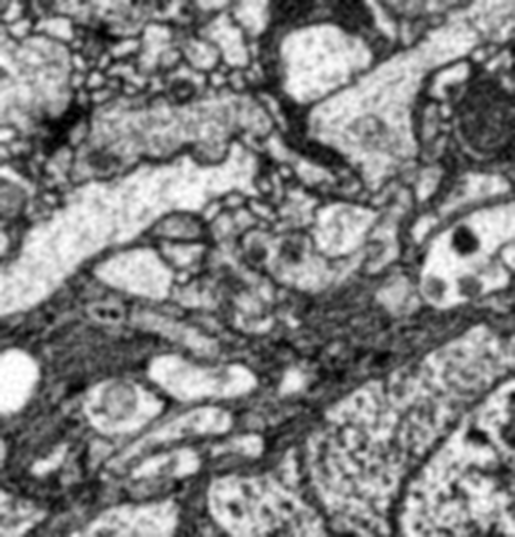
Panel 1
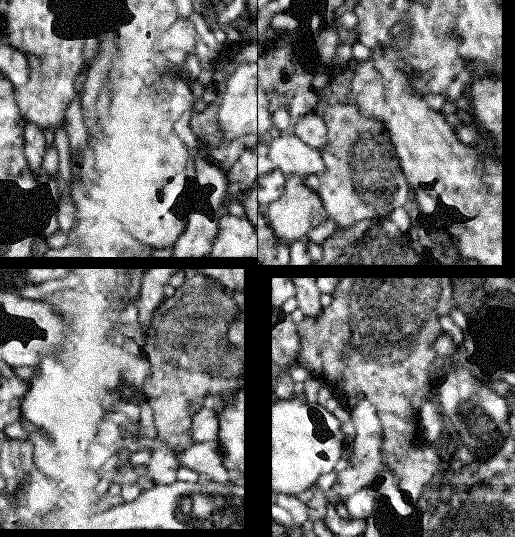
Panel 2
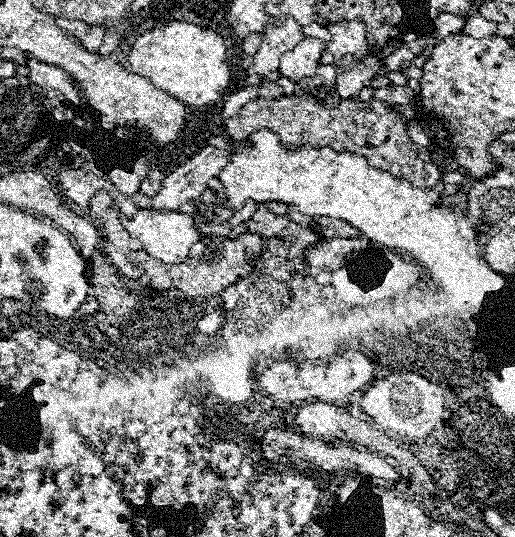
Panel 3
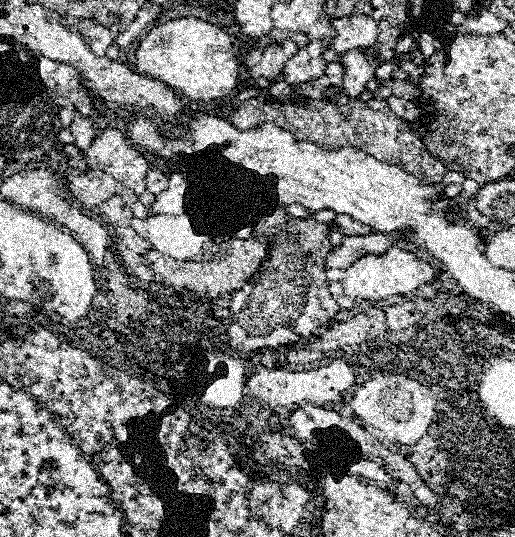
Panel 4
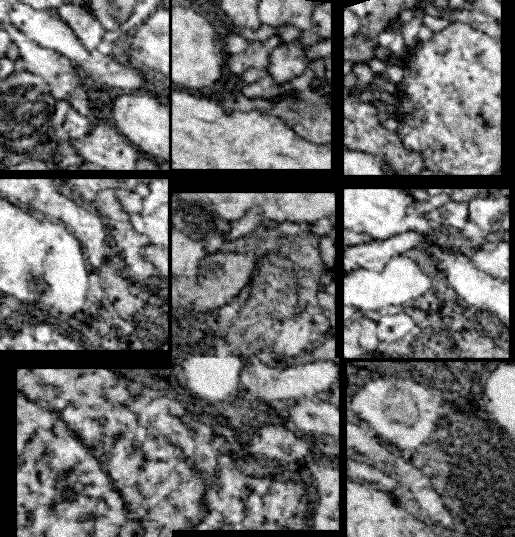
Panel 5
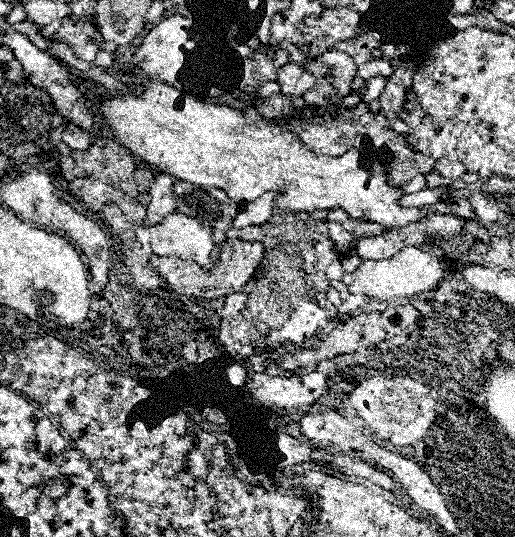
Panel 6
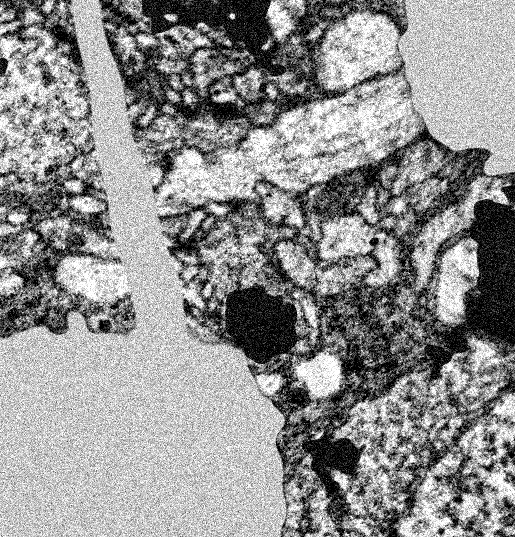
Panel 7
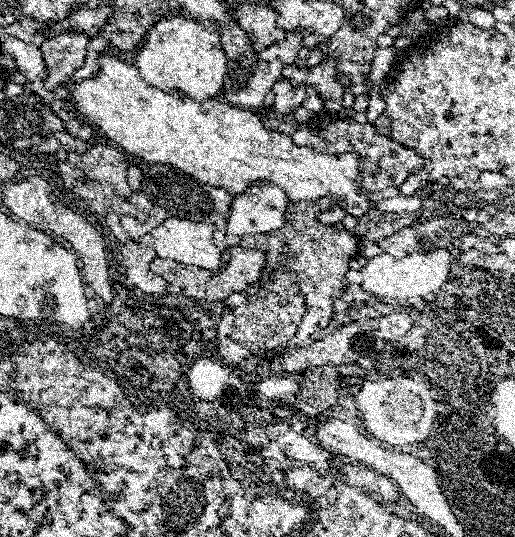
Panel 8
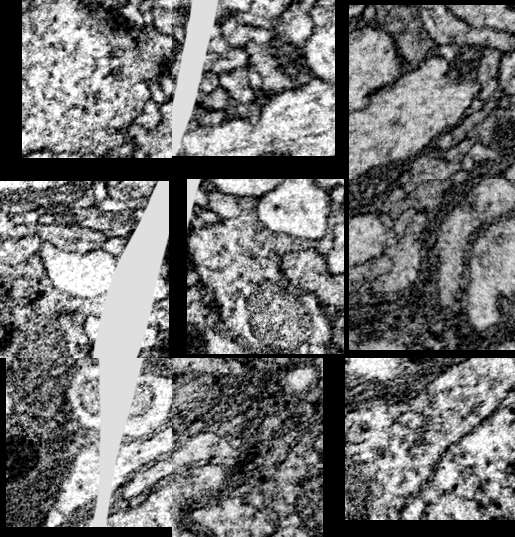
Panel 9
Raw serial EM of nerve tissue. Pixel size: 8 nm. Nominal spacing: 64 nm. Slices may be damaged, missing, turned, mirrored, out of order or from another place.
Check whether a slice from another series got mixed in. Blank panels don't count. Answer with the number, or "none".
2

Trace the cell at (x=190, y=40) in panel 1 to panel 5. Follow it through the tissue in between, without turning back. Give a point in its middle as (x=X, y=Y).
(x=289, y=61)

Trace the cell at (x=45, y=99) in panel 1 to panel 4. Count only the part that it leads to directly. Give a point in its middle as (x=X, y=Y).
(x=482, y=93)

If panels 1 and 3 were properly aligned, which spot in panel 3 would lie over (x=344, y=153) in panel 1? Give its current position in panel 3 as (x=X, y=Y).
(x=160, y=155)

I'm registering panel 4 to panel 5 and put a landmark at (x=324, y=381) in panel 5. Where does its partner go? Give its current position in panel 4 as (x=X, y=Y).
(x=328, y=388)

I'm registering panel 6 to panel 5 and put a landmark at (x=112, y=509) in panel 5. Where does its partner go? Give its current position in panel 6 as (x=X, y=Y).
(x=96, y=499)

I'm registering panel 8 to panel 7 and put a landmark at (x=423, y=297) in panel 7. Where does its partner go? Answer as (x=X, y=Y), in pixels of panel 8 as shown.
(x=100, y=299)

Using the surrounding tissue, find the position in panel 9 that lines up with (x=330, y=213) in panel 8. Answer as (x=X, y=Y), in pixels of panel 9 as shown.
(x=215, y=212)

